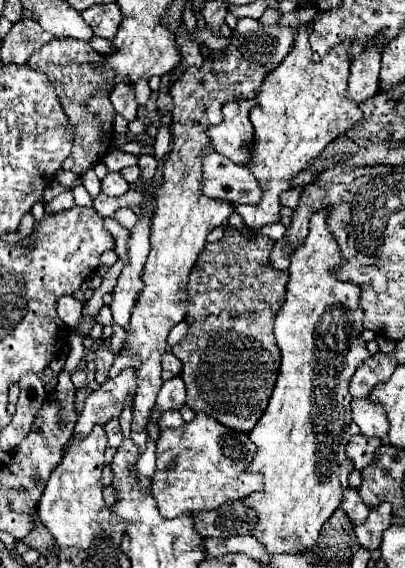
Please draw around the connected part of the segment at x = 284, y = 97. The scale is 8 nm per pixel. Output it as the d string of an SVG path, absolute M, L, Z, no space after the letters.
M312 21L298 29L288 57L276 71L264 77L264 85L260 87L260 93L256 93L256 99L264 99L264 103L250 111L250 121L254 125L254 149L248 169L264 189L258 205L236 205L236 213L240 213L244 223L250 227L276 223L280 219L278 197L288 189L290 179L306 169L332 139L364 117L360 105L346 97L350 77L348 51L352 41L342 41L340 45L334 45L320 61L312 61L312 51L308 45L310 33Z

